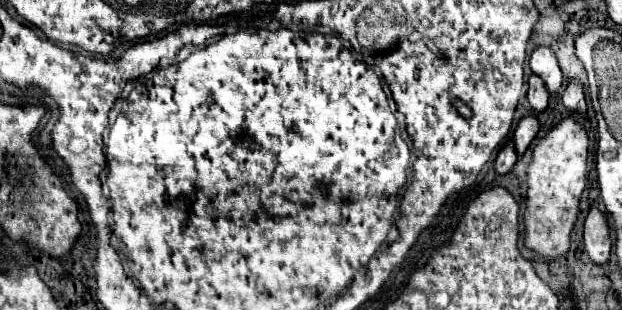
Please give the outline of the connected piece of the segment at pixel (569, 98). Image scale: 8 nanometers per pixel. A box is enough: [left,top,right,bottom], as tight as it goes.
[562,81,586,115]

